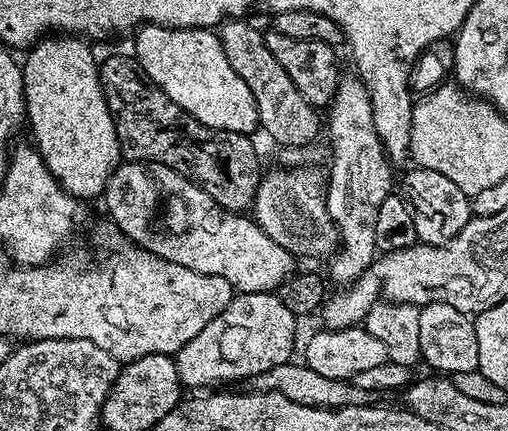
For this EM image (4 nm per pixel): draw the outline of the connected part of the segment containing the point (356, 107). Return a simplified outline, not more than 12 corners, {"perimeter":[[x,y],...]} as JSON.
{"perimeter":[[360,77],[327,110],[325,203],[339,235],[330,279],[378,257],[375,219],[395,190]]}

